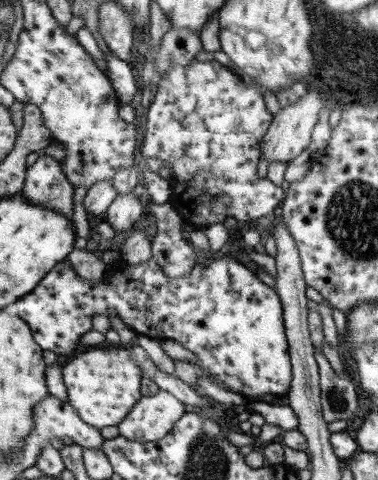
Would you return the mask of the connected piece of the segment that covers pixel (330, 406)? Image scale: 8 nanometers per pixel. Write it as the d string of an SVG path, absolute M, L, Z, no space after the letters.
M314 349L314 353L321 373L321 406L324 419L328 423L340 419L351 420L360 405L356 385L347 377L338 377L322 350Z

